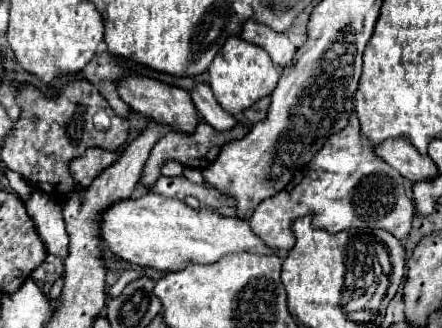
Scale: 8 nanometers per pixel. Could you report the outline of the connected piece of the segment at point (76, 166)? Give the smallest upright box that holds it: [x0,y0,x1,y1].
[70,147,118,187]

